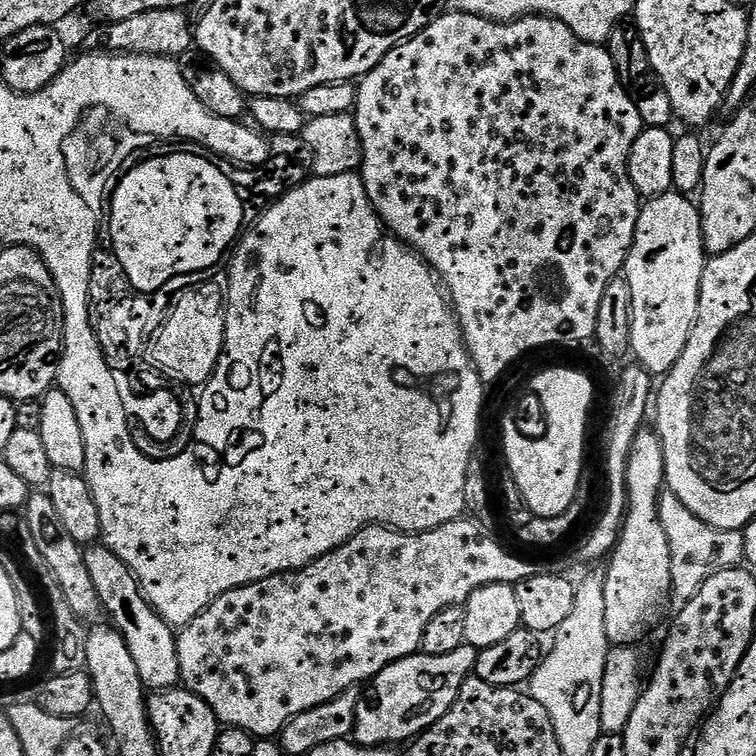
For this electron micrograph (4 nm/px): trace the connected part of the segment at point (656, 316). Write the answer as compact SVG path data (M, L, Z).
M675 190L663 192L661 196L651 197L641 207L638 226L634 230L634 242L628 252L628 261L624 264L623 275L630 286L632 299L632 343L631 355L636 355L635 363L660 378L676 365L678 358L682 358L682 350L686 350L686 342L690 330L698 314L700 301L700 283L706 263L704 239L702 238L702 222L700 209L692 204L687 195Z

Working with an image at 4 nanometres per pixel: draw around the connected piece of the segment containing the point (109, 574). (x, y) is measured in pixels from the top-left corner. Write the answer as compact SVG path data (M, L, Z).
M97 542L84 548L86 571L94 581L94 590L98 590L98 598L105 613L109 612L111 623L122 634L126 646L130 646L130 655L138 666L138 674L142 678L145 689L159 690L174 688L181 683L178 666L178 650L176 649L177 633L171 624L166 623L150 606L150 602L140 591L140 583L136 576L114 554L114 550L105 548Z

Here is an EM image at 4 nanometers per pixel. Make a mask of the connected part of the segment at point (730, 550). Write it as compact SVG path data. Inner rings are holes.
M661 491L658 518L662 522L662 530L666 530L666 542L670 542L670 574L672 590L677 597L687 598L696 593L718 570L739 568L745 563L743 531L718 530L702 518L690 514L686 506L673 492Z

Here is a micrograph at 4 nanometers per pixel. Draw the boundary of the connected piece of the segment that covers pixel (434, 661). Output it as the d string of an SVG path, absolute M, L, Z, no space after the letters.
M464 643L451 654L407 656L382 670L361 691L352 727L355 743L378 748L411 742L454 706L462 686L473 675L478 649Z

